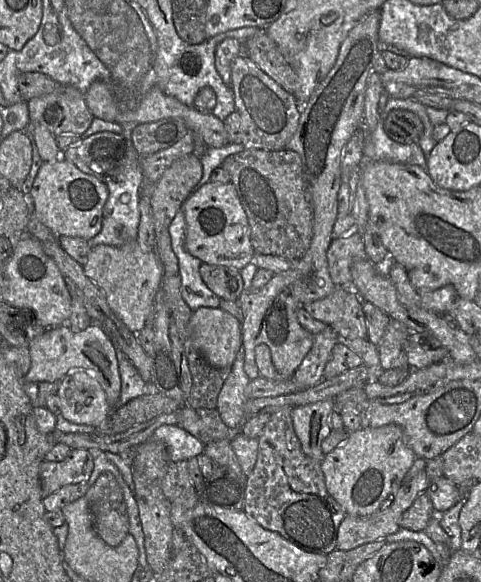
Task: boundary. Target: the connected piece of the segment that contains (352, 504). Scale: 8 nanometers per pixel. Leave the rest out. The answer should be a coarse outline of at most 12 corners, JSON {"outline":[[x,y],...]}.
{"outline":[[363,426],[324,455],[346,515],[389,502],[416,457],[400,426]]}

